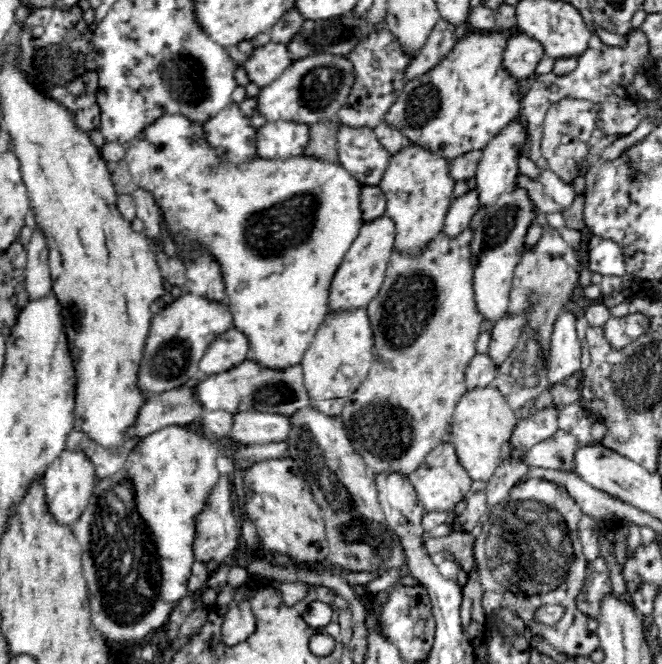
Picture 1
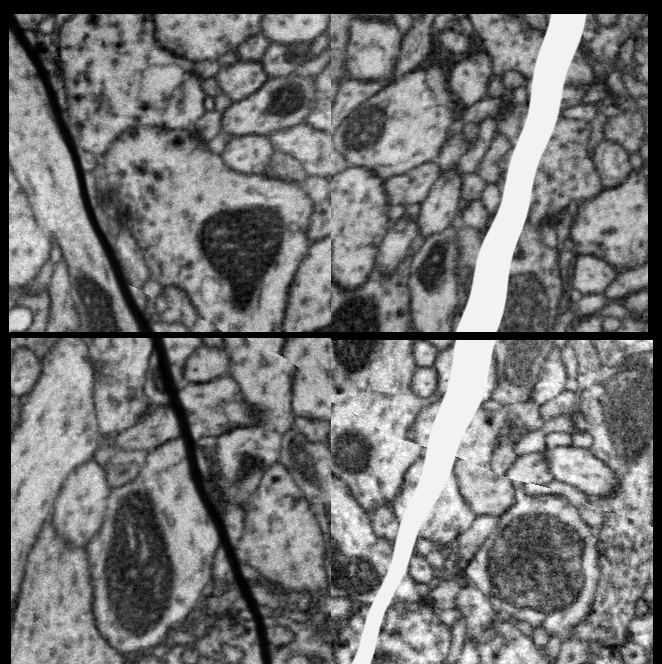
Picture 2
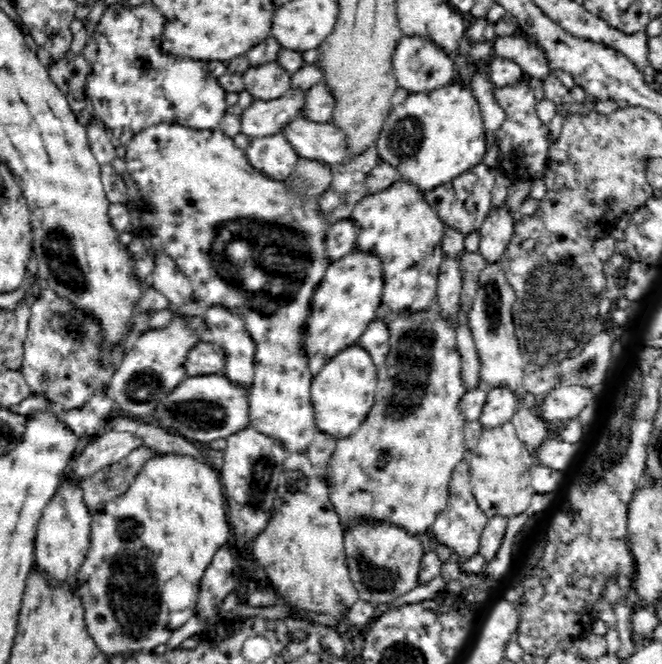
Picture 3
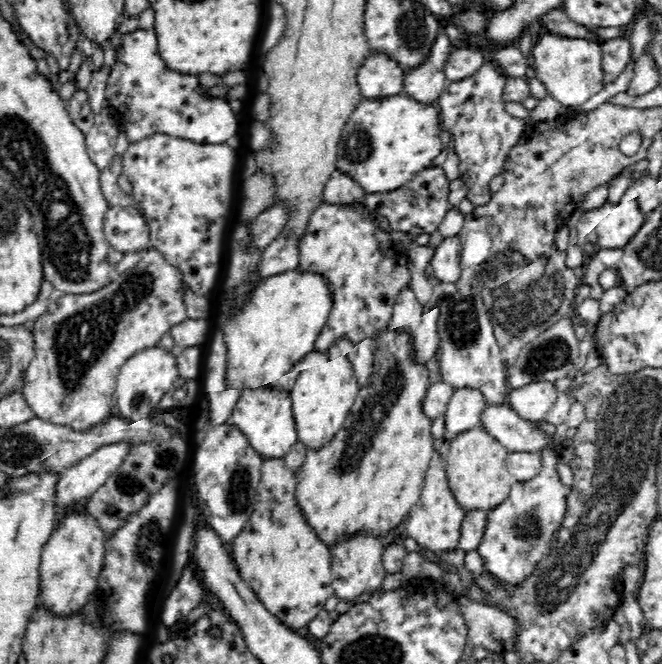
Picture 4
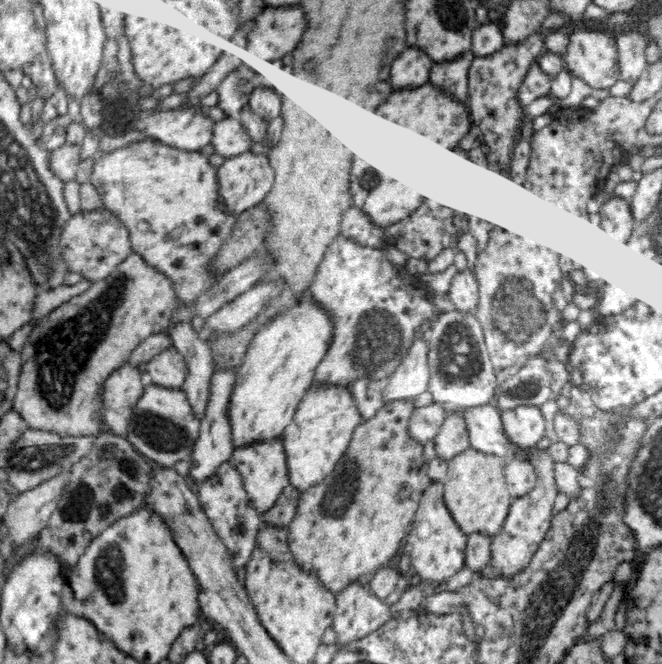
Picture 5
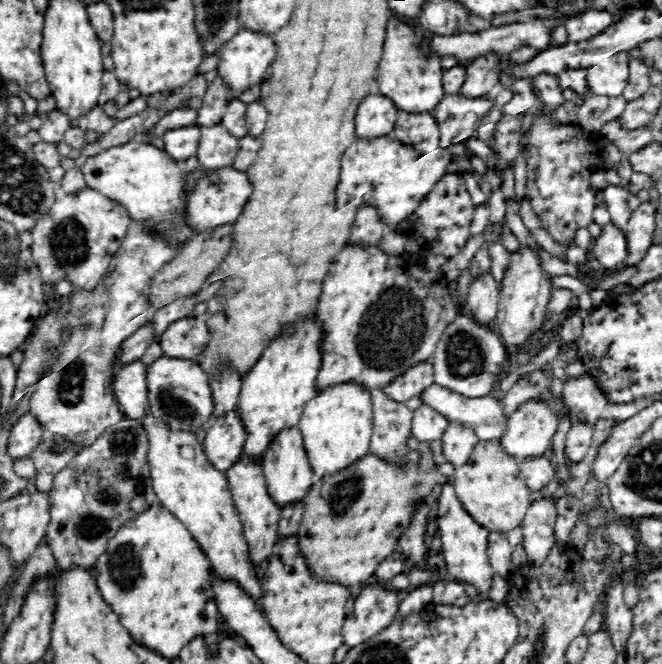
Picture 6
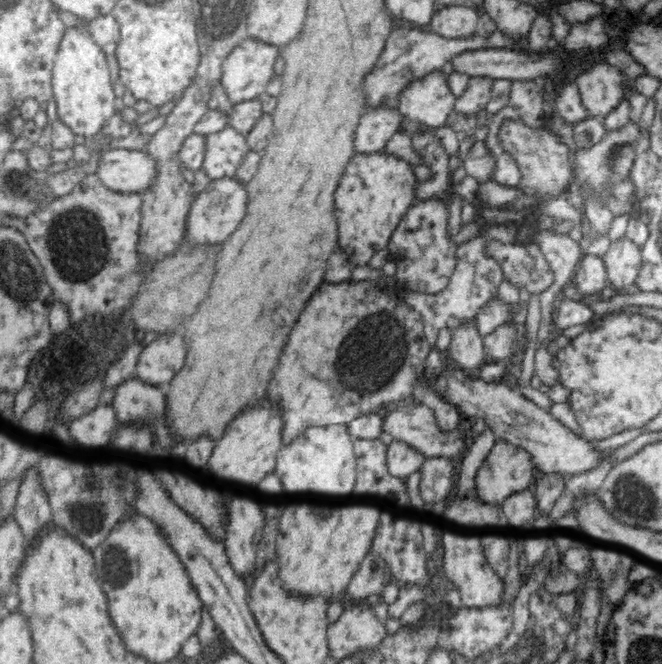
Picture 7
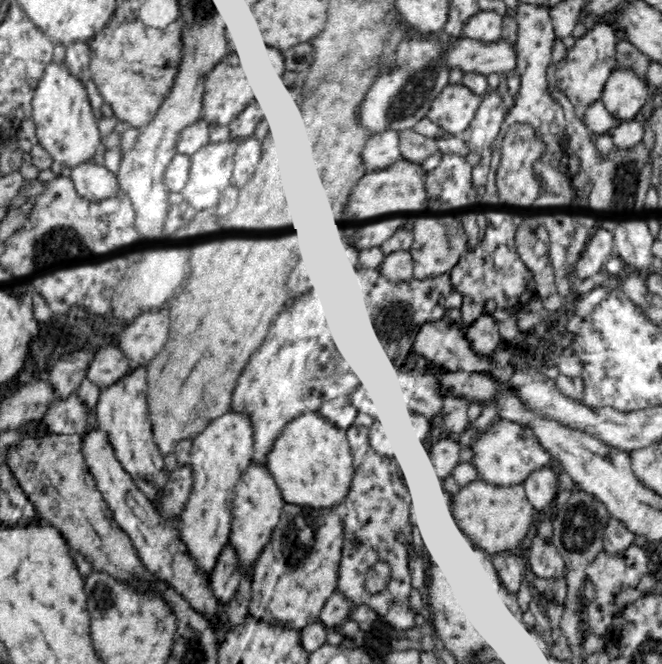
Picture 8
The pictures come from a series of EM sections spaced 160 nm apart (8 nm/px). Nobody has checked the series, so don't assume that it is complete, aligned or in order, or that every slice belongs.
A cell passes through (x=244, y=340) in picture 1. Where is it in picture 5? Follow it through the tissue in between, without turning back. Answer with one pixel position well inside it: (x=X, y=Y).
(x=169, y=370)

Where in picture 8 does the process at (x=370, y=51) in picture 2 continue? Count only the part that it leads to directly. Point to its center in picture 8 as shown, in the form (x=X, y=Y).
(x=384, y=150)

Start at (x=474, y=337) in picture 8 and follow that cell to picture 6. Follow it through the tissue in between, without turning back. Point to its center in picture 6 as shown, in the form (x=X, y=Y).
(x=484, y=291)

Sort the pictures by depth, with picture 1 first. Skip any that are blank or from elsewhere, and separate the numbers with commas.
1, 2, 3, 4, 5, 6, 7, 8

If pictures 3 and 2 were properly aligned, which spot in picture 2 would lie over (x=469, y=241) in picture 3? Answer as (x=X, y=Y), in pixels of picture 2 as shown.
(x=404, y=240)

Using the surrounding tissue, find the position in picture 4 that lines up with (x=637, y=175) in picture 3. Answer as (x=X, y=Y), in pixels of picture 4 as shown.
(x=597, y=166)

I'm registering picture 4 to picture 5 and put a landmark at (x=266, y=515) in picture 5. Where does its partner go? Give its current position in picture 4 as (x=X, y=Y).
(x=265, y=489)

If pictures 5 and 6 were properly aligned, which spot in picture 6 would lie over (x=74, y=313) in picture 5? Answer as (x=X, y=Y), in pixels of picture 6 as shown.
(x=70, y=304)

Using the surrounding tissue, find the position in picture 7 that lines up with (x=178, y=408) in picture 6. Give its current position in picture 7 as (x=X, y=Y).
(x=158, y=442)

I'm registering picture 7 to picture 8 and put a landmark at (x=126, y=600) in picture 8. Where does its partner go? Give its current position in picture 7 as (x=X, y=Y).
(x=139, y=584)

